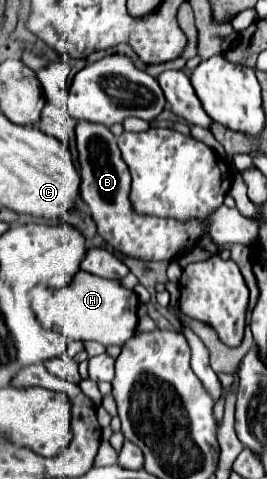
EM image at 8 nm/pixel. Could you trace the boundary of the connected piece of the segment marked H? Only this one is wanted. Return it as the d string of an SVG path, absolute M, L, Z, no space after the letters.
M80 270L74 280L64 288L34 286L30 290L32 310L36 320L46 328L64 334L70 340L96 340L104 346L122 346L134 336L138 326L138 296L134 290L124 288L118 280L106 280L96 274Z

